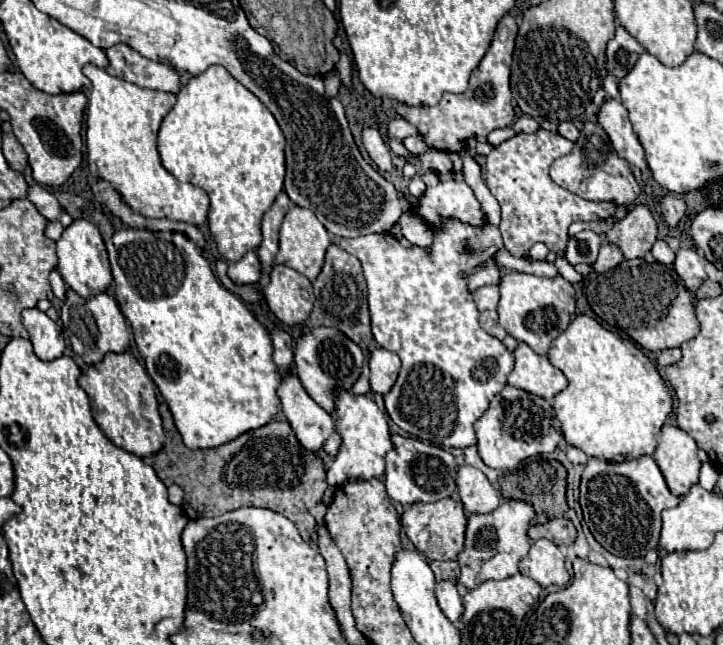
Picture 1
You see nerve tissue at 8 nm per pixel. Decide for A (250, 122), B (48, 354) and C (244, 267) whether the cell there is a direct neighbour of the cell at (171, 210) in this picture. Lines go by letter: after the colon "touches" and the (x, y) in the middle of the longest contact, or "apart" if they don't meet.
A: touches (173, 174)
B: apart
C: apart

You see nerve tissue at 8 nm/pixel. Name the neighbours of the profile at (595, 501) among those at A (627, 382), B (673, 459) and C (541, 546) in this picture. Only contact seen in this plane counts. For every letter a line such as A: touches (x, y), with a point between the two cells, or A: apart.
A: touches (619, 460)
B: touches (664, 477)
C: apart

